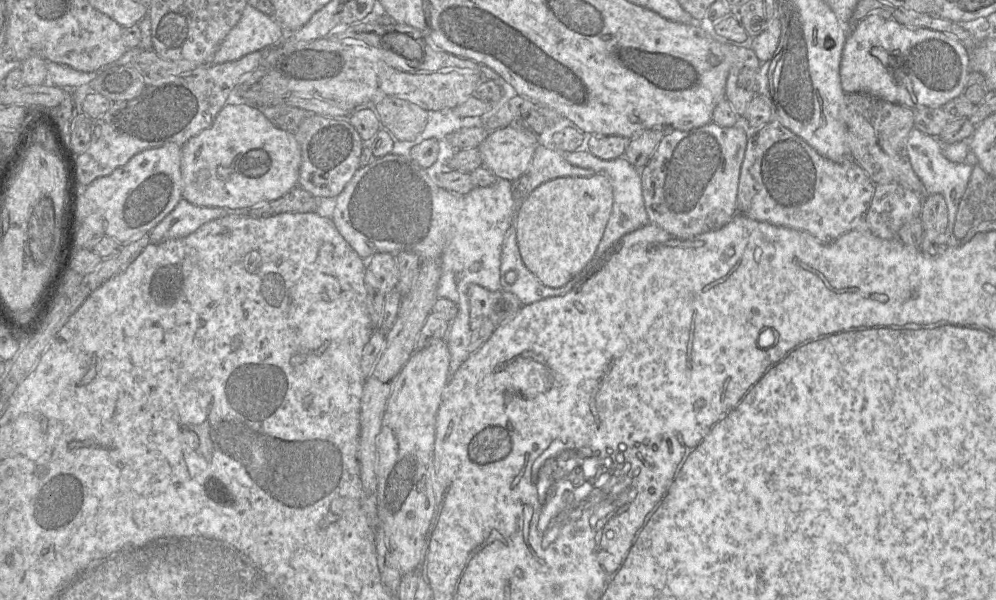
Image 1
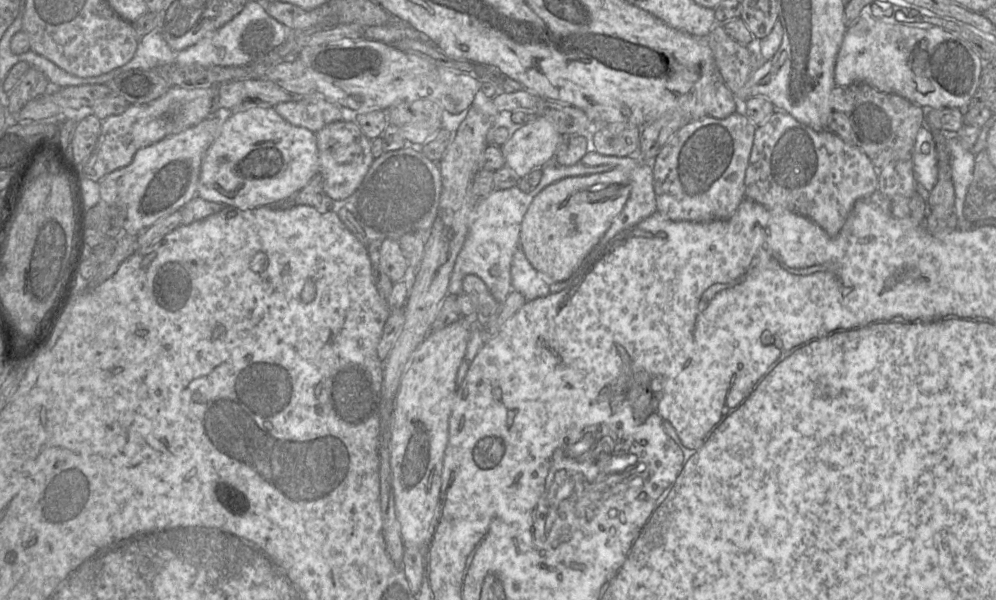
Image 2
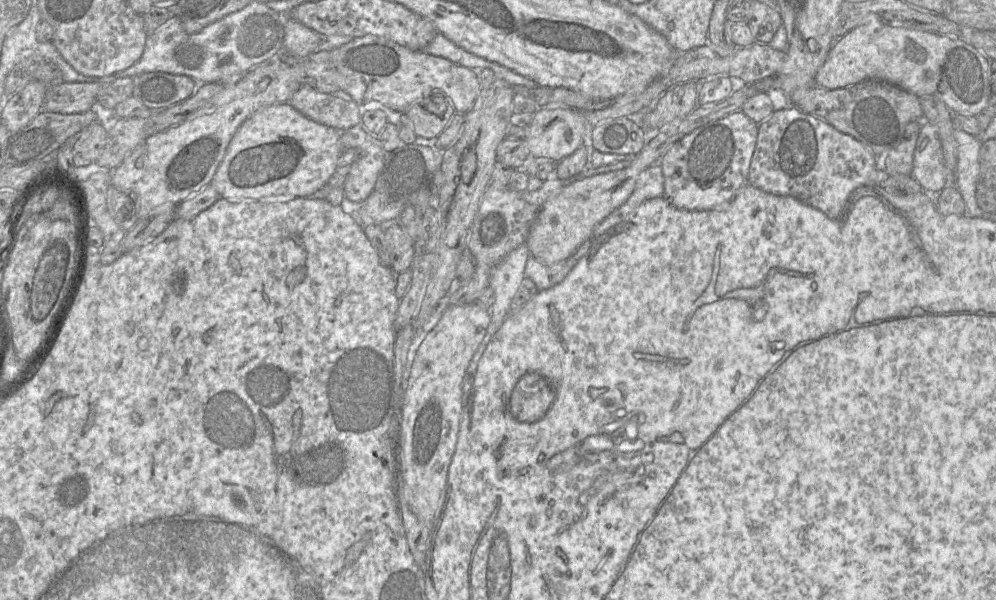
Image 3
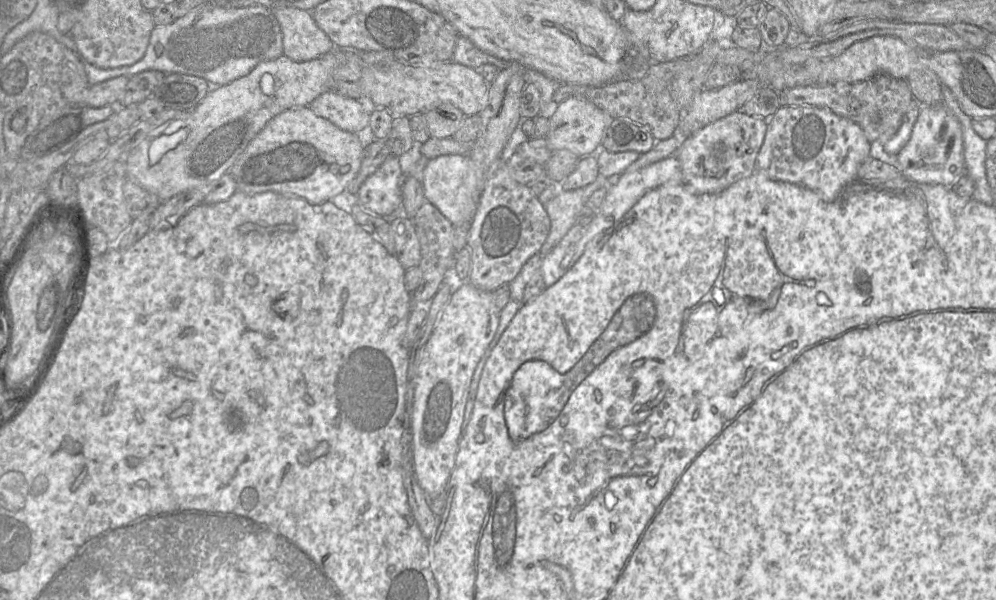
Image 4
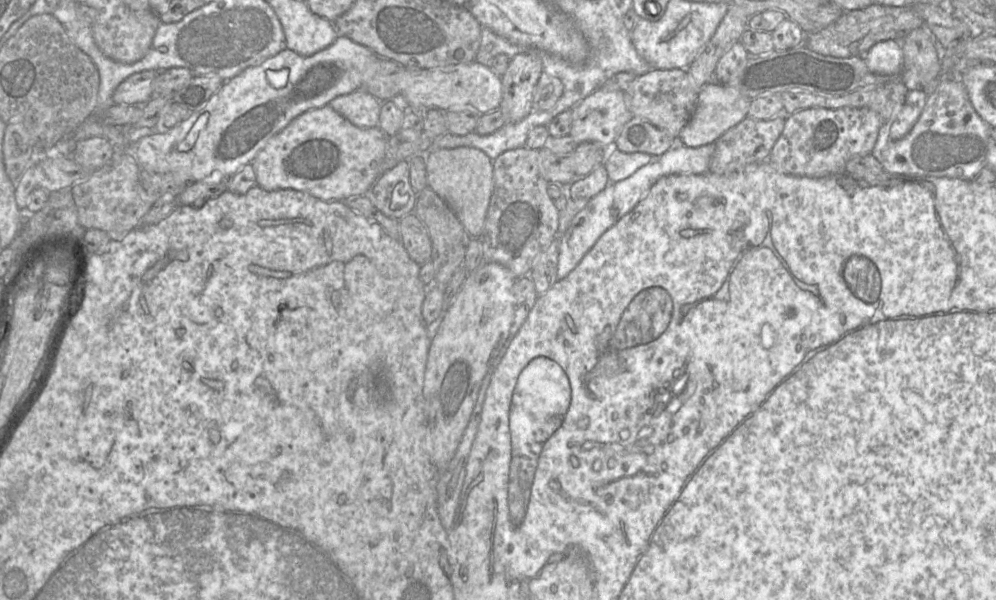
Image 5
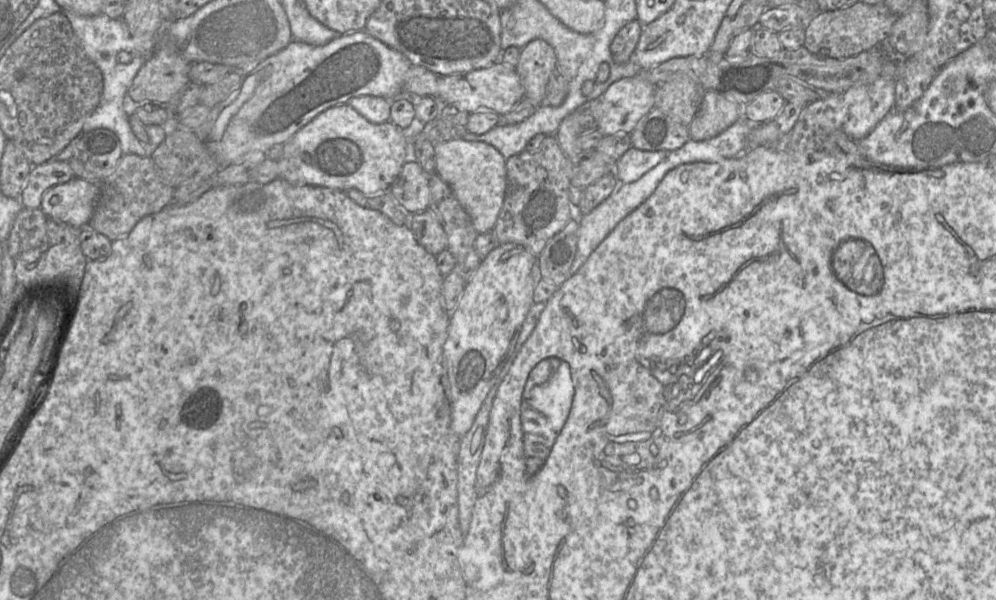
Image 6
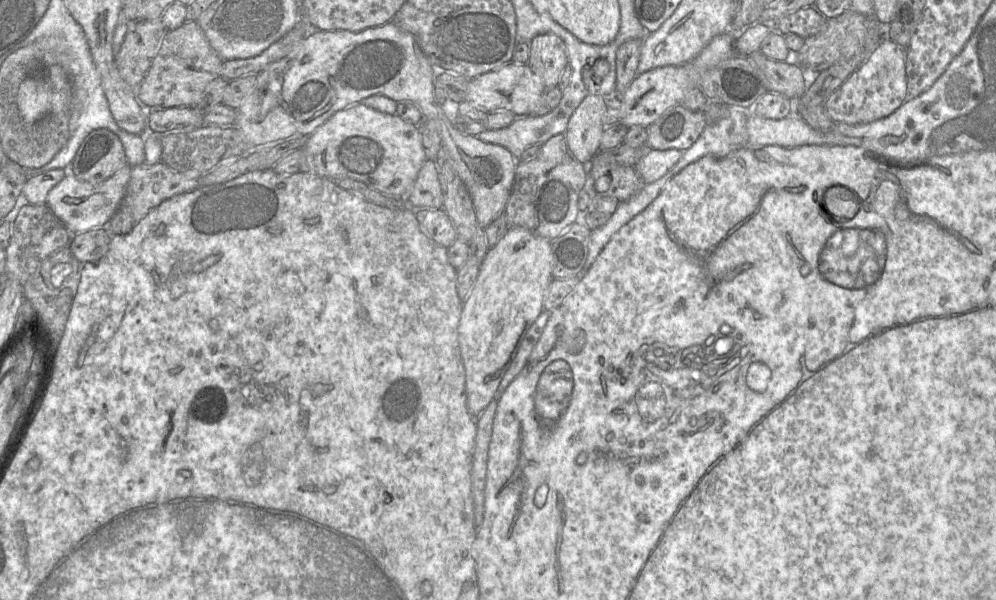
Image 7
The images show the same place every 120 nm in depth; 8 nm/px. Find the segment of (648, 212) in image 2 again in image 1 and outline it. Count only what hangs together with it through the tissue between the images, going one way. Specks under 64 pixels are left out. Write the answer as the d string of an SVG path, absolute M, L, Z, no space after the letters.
M589 151L564 153L564 157L572 165L591 169L595 174L604 175L611 183L613 189L613 206L611 215L606 224L603 236L595 252L595 258L601 256L615 245L625 235L650 223L647 215L642 194L640 170L636 169L630 162L621 156L612 160L600 159Z

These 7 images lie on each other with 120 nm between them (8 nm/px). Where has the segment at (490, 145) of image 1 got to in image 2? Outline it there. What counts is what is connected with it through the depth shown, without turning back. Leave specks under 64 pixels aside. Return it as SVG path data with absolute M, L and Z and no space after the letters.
M538 116L534 121L525 123L515 130L509 139L500 146L505 166L511 168L519 177L524 177L531 170L554 162L561 134L555 126L545 117Z

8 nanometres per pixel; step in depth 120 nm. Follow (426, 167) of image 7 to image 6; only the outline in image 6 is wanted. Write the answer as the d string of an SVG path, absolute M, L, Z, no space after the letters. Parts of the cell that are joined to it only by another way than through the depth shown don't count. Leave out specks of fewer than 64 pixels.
M406 161L402 170L388 189L401 207L411 216L429 208L430 175L415 161Z

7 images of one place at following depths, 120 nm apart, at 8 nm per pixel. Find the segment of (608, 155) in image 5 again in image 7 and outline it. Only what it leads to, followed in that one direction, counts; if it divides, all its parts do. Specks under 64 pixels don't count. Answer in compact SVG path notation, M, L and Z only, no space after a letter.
M649 149L634 167L647 184L664 176L679 161L682 154L683 151L678 149Z

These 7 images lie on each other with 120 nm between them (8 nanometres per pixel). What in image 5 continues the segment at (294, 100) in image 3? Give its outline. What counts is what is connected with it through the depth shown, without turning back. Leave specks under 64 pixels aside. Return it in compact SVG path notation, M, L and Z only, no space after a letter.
M356 90L334 98L328 105L359 128L379 126L382 102L370 93Z

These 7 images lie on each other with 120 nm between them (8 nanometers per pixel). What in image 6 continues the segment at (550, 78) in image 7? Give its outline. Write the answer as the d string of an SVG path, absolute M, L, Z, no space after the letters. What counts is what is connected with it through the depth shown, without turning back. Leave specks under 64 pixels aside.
M535 39L521 49L515 70L524 87L524 99L538 108L544 103L546 86L556 70L556 54L543 39Z

